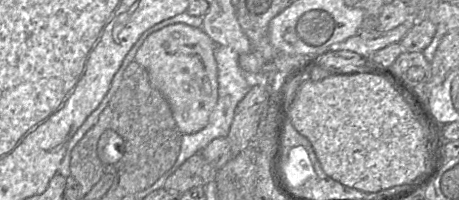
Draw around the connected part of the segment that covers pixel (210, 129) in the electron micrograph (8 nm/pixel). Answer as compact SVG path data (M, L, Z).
M215 45L214 56L218 70L218 100L210 114L207 125L196 133L182 134L180 153L173 165L173 173L192 155L202 150L215 138L227 137L234 119L235 110L241 100L249 92L253 81L239 66L239 54L226 46Z

